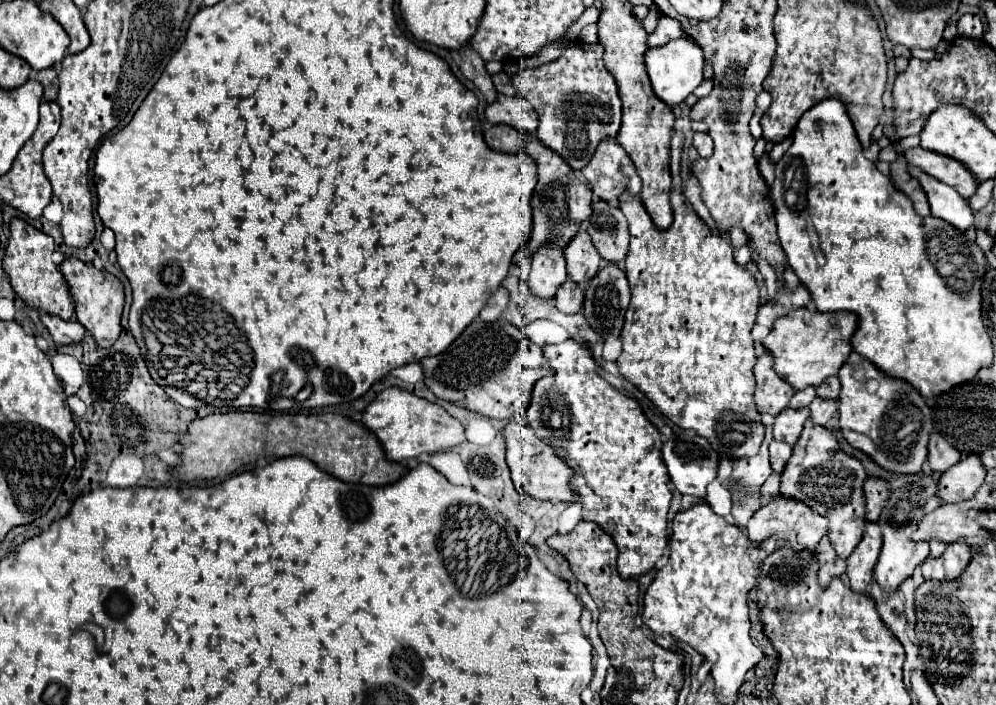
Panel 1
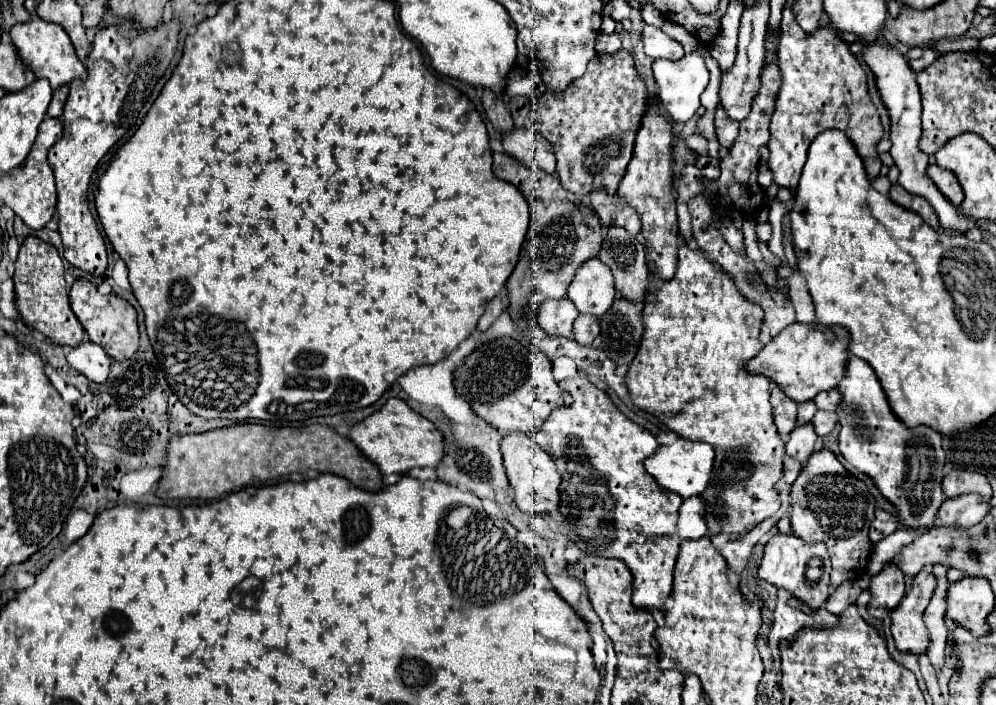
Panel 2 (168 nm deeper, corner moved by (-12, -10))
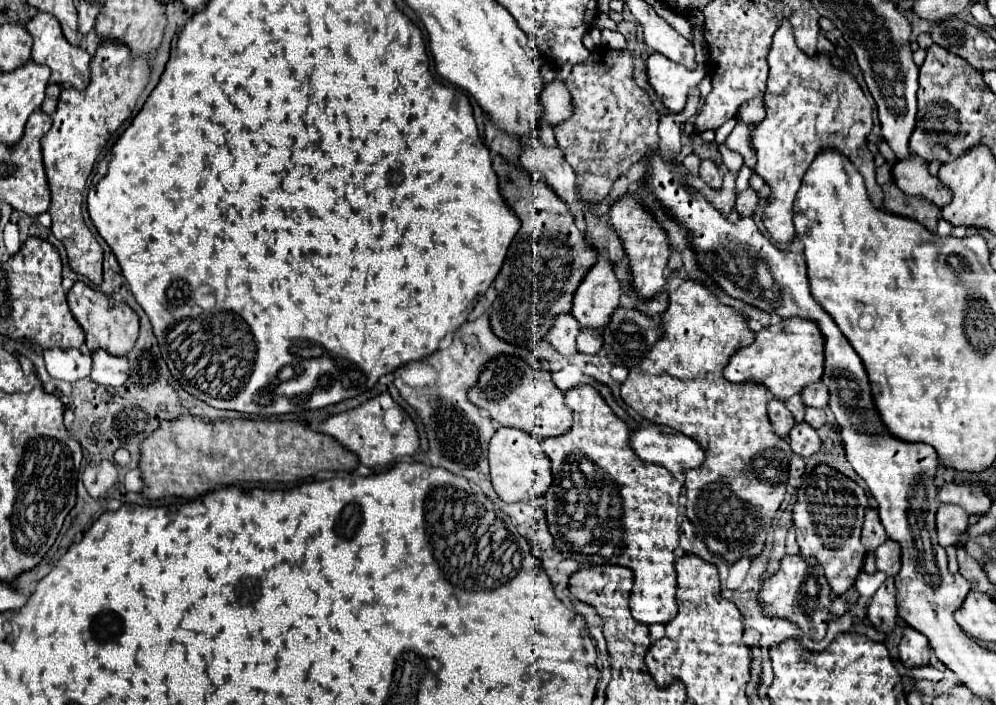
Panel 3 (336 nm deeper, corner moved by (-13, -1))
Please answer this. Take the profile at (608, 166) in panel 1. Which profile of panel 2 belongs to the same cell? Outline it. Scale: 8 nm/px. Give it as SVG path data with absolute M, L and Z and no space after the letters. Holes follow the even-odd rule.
M594 191L590 195L590 209L596 211L602 227L624 227L634 235L640 233L640 219L632 207L628 207L618 195L606 195L602 191Z

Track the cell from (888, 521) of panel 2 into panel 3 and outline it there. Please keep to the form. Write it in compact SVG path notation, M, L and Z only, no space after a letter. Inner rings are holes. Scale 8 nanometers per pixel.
M869 508L865 514L865 524L863 524L863 546L867 552L873 552L877 546L881 546L887 540L887 532L881 524L879 512L875 508Z

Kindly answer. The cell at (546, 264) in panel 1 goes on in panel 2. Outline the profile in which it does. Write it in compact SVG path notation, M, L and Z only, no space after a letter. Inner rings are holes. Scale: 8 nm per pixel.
M568 297L544 301L540 307L540 327L552 337L572 337L572 325L578 315Z

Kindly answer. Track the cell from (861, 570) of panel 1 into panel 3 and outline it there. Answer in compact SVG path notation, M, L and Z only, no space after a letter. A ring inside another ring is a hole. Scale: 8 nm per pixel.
M889 576L881 588L873 594L871 604L867 608L867 620L879 632L891 632L897 622L897 604L895 604L895 578Z

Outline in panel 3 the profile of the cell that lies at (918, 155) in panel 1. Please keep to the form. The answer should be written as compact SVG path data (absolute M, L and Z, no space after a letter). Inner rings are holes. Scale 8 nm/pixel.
M919 156L899 160L893 166L893 180L905 194L919 194L939 208L951 202L953 192L937 176L927 172L927 162Z

